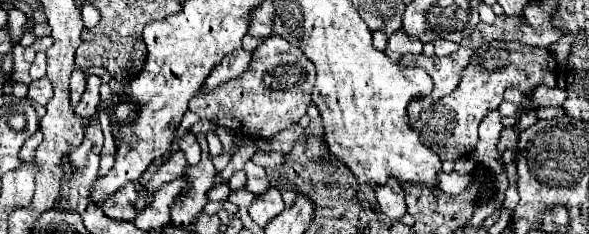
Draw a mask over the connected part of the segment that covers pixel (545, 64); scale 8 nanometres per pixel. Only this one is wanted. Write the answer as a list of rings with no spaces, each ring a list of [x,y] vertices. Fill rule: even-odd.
[[[492,42],[490,46],[482,46],[474,58],[470,60],[470,66],[464,70],[460,84],[454,92],[450,92],[446,98],[440,98],[438,102],[434,102],[434,106],[430,106],[426,112],[420,114],[418,122],[414,124],[414,130],[418,130],[422,142],[426,146],[430,146],[434,152],[440,154],[440,160],[458,160],[462,156],[472,154],[476,142],[478,142],[478,126],[484,120],[484,116],[490,110],[496,110],[502,102],[502,94],[506,88],[518,88],[522,94],[528,94],[534,86],[556,86],[556,60],[554,56],[546,50],[546,48],[538,48],[538,46],[526,46],[520,42]]]

